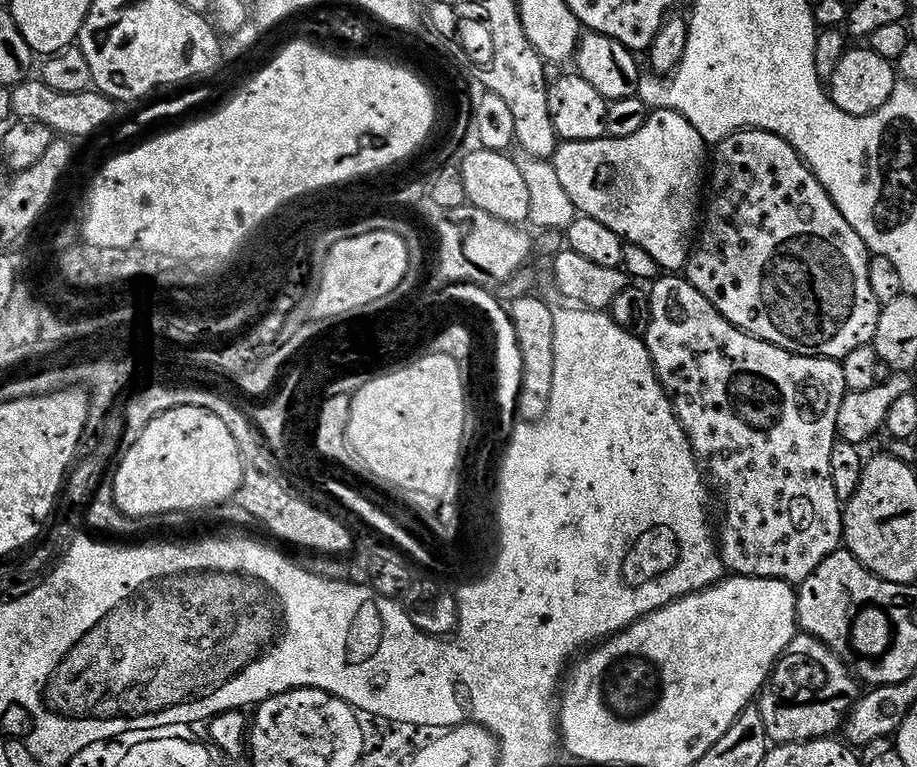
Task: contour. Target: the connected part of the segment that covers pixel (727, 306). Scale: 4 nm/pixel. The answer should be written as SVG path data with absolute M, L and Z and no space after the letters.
M745 130L736 132L721 144L715 145L716 161L710 164L710 184L712 180L713 196L706 200L706 207L702 212L702 223L698 228L698 239L691 249L686 265L686 279L694 285L707 300L710 301L736 328L748 332L754 338L765 340L788 352L795 352L797 356L814 356L821 360L843 361L854 350L871 345L876 335L876 321L878 319L878 304L870 298L868 287L868 266L870 253L867 246L858 238L854 226L842 218L838 206L832 200L832 195L824 188L824 183L815 172L805 164L794 146L786 143L781 136L772 132L759 130Z

